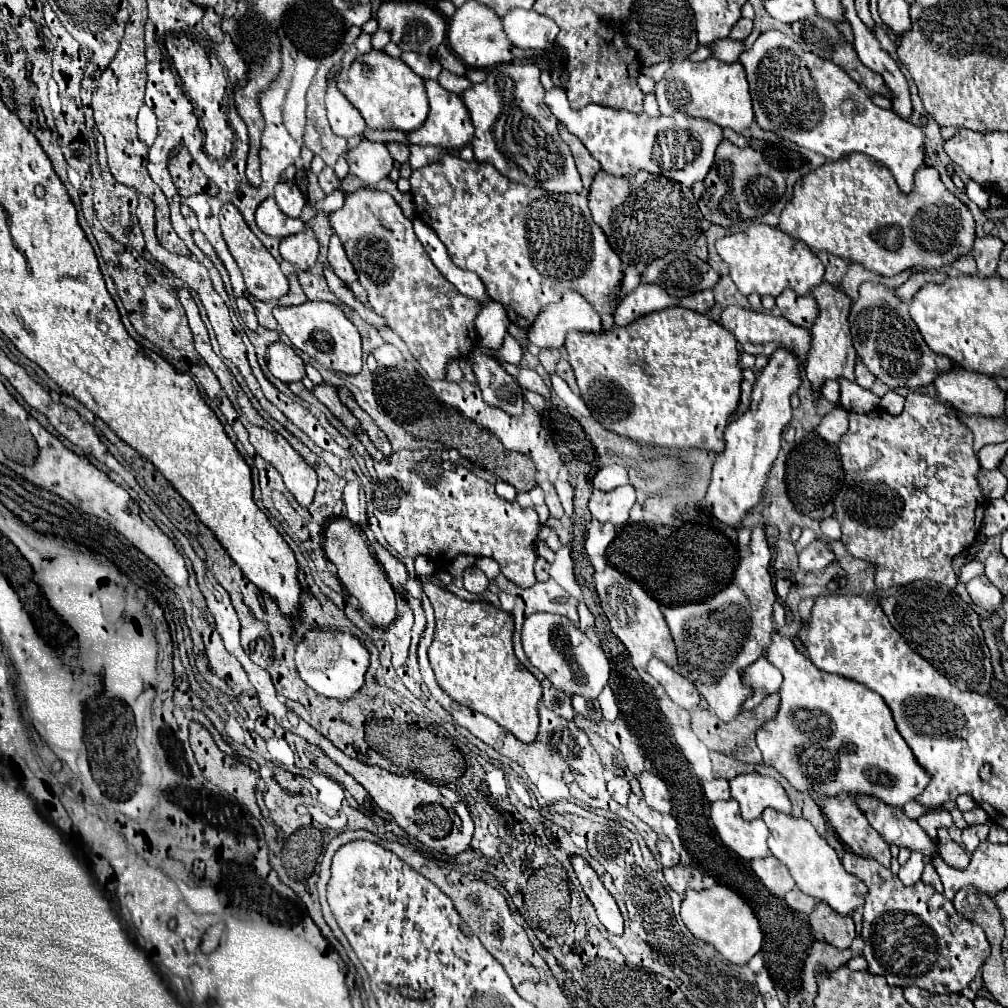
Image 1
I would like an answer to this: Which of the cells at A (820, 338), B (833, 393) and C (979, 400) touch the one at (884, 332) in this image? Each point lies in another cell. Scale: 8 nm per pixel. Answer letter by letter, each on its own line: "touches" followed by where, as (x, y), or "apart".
A: touches (850, 331)
B: apart
C: touches (943, 373)

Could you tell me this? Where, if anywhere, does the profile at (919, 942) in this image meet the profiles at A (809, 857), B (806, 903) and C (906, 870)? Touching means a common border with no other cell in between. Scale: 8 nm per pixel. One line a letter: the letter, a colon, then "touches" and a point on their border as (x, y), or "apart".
A: touches (859, 879)
B: apart
C: touches (907, 884)

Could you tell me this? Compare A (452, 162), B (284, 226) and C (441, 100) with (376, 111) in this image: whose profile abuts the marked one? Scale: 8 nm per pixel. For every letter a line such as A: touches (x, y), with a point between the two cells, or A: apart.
A: apart
B: apart
C: touches (428, 109)

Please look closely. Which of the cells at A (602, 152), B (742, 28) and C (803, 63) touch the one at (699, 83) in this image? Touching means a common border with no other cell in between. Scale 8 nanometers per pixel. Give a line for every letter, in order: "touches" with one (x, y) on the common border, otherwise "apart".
A: touches (693, 117)
B: apart
C: touches (748, 88)

